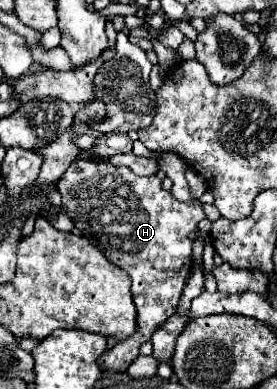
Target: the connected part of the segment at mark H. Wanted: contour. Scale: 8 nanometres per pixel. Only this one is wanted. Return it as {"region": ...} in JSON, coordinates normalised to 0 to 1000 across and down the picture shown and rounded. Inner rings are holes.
{"region":[[[278,409],[206,465],[206,491],[227,506],[227,537],[292,589],[292,599],[357,635],[386,666],[451,692],[480,722],[473,753],[495,789],[495,846],[379,913],[357,918],[372,949],[451,954],[502,913],[516,877],[603,825],[675,733],[697,666],[697,620],[682,604],[711,594],[711,573],[740,558],[733,522],[697,512],[682,522],[639,517],[617,496],[588,491],[567,450],[502,455],[458,429],[415,429],[394,414]]]}

